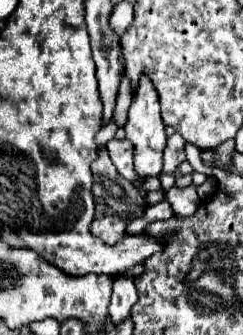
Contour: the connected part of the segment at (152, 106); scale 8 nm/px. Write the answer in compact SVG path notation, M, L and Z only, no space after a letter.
M145 75L139 79L139 89L137 89L137 95L135 95L133 103L131 103L125 131L127 131L127 139L135 145L135 169L137 169L137 175L139 177L159 175L161 167L163 167L163 149L165 149L165 143L167 143L167 135L165 135L165 125L163 125L161 111L159 111L157 91L153 89L149 77L145 77Z

